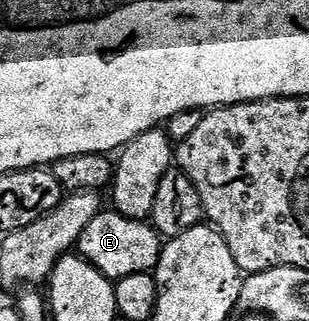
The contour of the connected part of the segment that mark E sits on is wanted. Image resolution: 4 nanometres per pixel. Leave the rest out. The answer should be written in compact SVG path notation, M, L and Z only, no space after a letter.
M115 209L101 210L100 214L86 225L80 234L79 254L113 281L125 279L134 273L155 272L156 262L160 260L162 236L151 222L143 219L131 219Z

